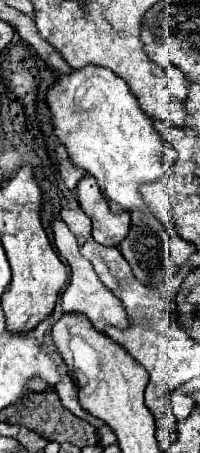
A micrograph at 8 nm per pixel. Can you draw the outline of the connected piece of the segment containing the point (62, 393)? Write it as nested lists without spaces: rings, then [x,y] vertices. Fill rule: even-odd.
[[[61,370],[61,380],[57,382],[57,388],[55,388],[55,392],[59,394],[59,398],[61,398],[61,402],[75,414],[75,416],[79,416],[79,418],[83,418],[83,420],[89,420],[95,428],[101,428],[103,426],[103,420],[99,420],[99,418],[95,418],[95,416],[91,416],[89,412],[85,412],[81,406],[79,406],[79,400],[77,400],[77,388],[75,388],[75,382],[69,378],[69,374],[67,372],[63,372]]]

